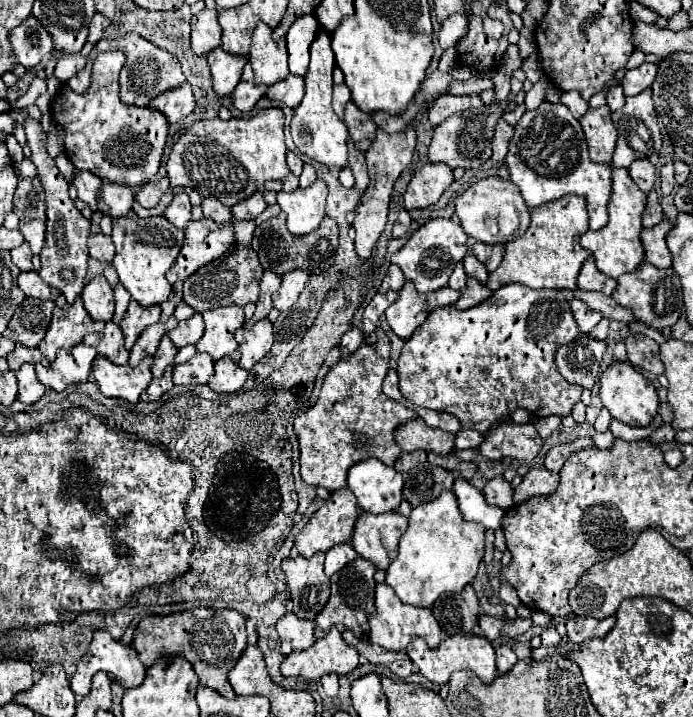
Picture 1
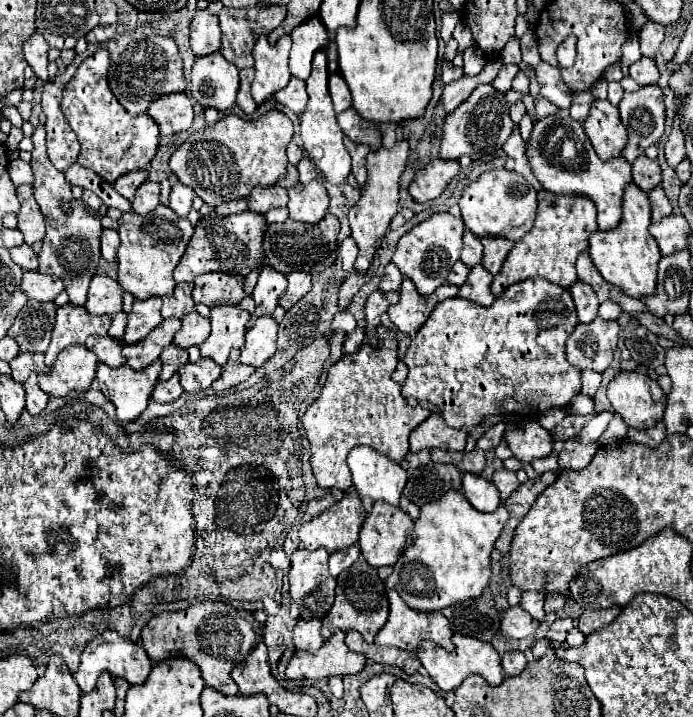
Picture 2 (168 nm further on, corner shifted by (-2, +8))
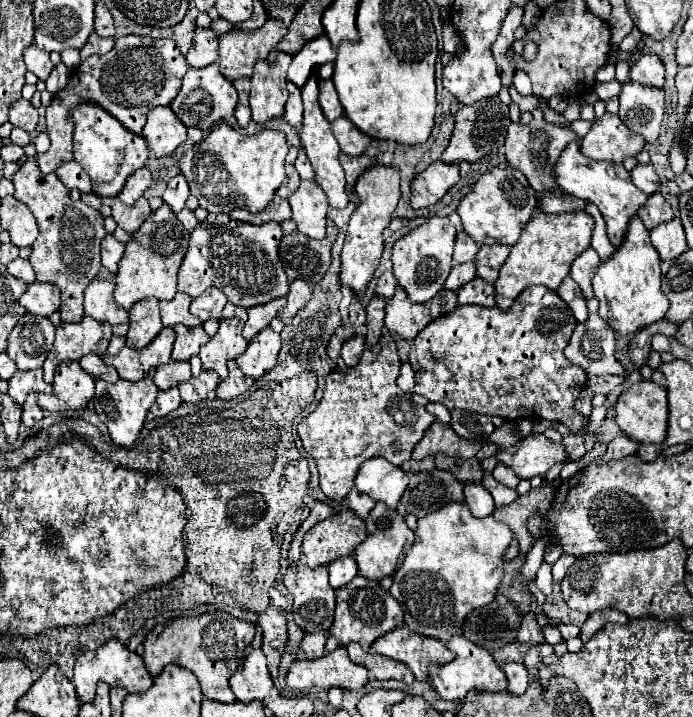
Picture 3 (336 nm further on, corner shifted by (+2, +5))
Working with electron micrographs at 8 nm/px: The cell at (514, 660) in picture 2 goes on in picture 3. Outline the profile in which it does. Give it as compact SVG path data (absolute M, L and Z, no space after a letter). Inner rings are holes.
M509 662L509 664L503 666L503 672L505 672L507 680L509 680L509 688L507 690L511 694L519 696L519 694L523 694L527 690L527 686L529 686L529 672L527 672L527 668L523 664Z

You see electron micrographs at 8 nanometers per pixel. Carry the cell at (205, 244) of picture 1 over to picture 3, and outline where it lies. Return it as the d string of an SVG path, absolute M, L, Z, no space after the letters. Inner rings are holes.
M231 220L225 226L215 226L201 222L189 240L187 256L179 268L177 290L189 294L191 298L201 296L207 288L215 286L225 292L233 306L259 306L275 298L287 296L289 280L279 262L279 242L283 230L279 224L251 226Z

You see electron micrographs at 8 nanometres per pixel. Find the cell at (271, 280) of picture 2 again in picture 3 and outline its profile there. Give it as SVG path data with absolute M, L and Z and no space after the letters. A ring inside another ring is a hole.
M279 298L279 300L271 300L271 304L261 304L261 306L255 306L255 308L249 308L249 320L243 328L243 338L249 342L253 340L263 328L269 326L269 322L277 316L277 312L281 308L285 308L287 300L285 298Z

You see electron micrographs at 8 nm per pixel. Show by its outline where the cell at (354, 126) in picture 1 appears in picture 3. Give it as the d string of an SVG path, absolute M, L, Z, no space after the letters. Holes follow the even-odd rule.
M341 116L335 122L331 122L331 130L341 146L341 152L347 156L359 156L371 144L371 138L367 134L359 132L351 124L351 120L347 120L347 116Z

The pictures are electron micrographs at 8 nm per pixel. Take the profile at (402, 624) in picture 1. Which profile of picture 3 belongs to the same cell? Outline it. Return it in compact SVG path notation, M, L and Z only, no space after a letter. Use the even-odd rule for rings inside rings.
M407 626L397 628L391 636L383 636L371 646L371 652L403 662L417 680L429 680L429 666L443 666L455 660L455 654L439 640L419 636Z

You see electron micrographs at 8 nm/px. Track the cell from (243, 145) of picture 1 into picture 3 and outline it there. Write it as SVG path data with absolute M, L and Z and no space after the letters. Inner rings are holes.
M217 124L209 136L191 146L181 158L181 174L187 178L191 194L199 200L199 206L207 212L231 212L247 208L249 212L261 212L273 200L277 188L285 180L285 134L279 130L261 130L253 136L243 136L229 124Z

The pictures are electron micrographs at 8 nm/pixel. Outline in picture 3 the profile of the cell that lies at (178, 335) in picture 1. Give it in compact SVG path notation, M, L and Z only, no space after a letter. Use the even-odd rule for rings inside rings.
M175 326L175 346L173 346L173 360L189 360L191 356L199 354L199 348L203 344L209 342L207 332L203 330L203 326L195 326L195 328L183 328L183 326Z

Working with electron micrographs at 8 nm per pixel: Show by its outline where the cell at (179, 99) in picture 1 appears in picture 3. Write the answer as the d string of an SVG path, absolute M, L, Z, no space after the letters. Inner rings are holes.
M159 106L151 110L151 116L147 116L143 138L147 140L149 150L157 158L163 158L171 156L175 148L187 140L187 128L179 124L179 118L171 112L169 106Z

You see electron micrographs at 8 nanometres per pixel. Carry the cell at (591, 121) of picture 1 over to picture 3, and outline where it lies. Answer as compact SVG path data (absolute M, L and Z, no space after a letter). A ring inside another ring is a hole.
M605 114L593 122L593 128L583 138L581 152L591 160L623 162L627 156L637 156L645 148L643 136L631 132L615 114Z

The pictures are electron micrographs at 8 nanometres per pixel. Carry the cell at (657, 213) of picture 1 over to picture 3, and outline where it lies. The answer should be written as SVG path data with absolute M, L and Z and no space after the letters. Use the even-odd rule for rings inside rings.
M653 194L649 196L649 200L643 204L643 208L639 208L639 218L643 220L643 224L653 230L657 224L661 222L669 222L673 220L673 208L671 204L661 196L661 194Z

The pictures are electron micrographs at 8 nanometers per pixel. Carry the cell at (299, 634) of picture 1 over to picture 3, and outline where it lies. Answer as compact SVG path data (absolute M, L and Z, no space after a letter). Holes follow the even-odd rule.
M311 632L305 634L301 650L309 660L315 660L325 654L325 642L327 642L327 632Z

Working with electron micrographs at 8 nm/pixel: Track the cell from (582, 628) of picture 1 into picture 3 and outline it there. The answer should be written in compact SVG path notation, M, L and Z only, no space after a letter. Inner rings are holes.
M607 608L607 610L599 610L599 612L591 614L591 616L587 618L587 622L581 626L581 636L579 636L579 638L581 638L583 642L591 640L591 636L593 636L595 632L599 632L607 622L627 624L629 618L627 618L627 614L623 614L623 612L619 612L619 610L611 610L611 608Z

